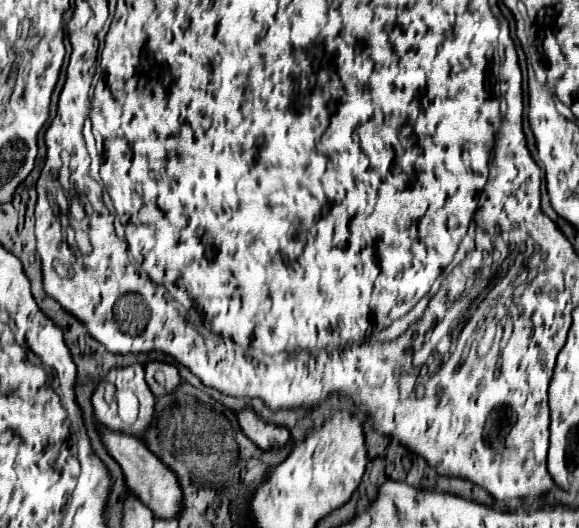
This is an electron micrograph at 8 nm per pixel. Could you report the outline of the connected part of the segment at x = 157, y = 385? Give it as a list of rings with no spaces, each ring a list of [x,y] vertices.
[[[150,362],[144,366],[146,370],[146,384],[154,396],[164,396],[180,384],[180,374],[176,366],[166,362]]]

